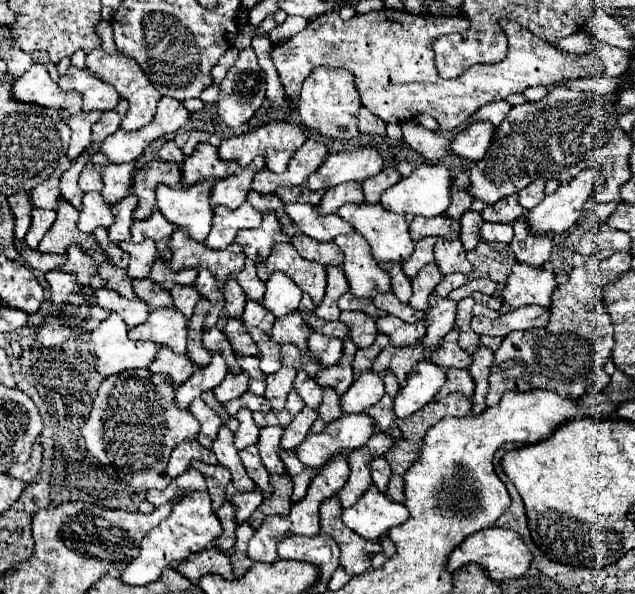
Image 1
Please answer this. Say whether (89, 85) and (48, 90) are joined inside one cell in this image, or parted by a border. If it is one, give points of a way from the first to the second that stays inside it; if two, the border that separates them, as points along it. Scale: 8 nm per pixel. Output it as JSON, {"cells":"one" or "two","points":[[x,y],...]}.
{"cells":"two","points":[[57,82],[61,90],[64,90],[65,92],[76,92],[81,95],[81,112]]}

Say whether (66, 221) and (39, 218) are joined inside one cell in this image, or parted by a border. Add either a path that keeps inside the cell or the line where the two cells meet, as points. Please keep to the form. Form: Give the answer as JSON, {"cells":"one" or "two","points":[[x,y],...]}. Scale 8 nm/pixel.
{"cells":"two","points":[[37,249],[40,241],[56,220],[57,213],[55,210]]}

